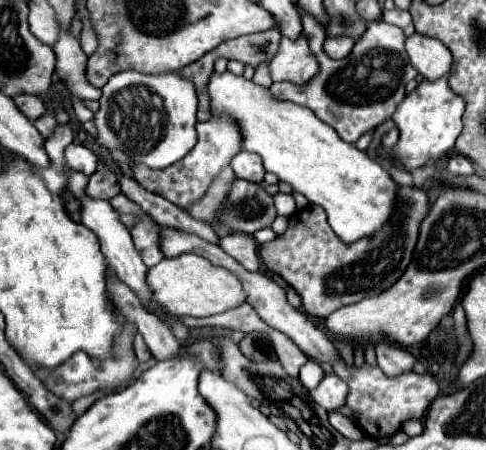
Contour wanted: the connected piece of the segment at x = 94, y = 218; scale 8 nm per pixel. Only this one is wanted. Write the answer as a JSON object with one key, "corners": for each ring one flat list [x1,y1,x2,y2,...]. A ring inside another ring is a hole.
{"corners":[[67,169,67,189,73,193,73,197,79,199,81,203,81,225,85,225,87,229,91,229,99,243,101,243,101,253,105,255,105,261,107,265,111,265,117,273,117,277,127,283,135,293,137,297,141,297,141,303,145,303,145,307,151,311,151,313,165,313,163,309,157,309,157,305,153,305,153,301,149,301,149,293,145,293,145,263,141,261,137,249,133,249,133,241,129,237,129,229,121,223,119,219,119,213,113,213,113,207,109,205,109,201,103,201,103,199,93,199,85,193,85,187,89,183,89,177,85,177,83,173,79,171,73,171,73,169]]}

